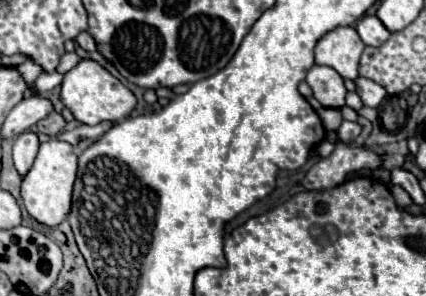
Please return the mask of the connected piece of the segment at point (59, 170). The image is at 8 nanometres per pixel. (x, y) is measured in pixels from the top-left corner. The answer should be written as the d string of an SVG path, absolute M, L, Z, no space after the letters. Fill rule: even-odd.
M49 139L41 143L33 169L29 169L29 173L23 177L23 183L21 183L21 197L23 197L25 209L35 221L47 227L57 227L61 221L67 219L71 211L75 171L77 171L77 151L73 151L69 143L63 143L59 139Z

